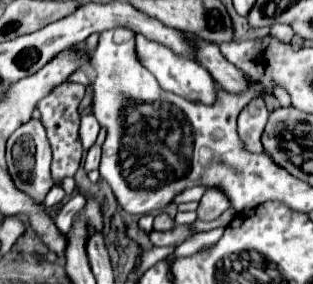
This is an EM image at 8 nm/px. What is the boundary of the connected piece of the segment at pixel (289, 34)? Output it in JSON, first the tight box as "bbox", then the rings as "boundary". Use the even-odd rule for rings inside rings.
{"bbox":[270,24,294,43],"boundary":[[[275,24],[271,27],[270,34],[284,43],[291,43],[294,31],[289,25]]]}

